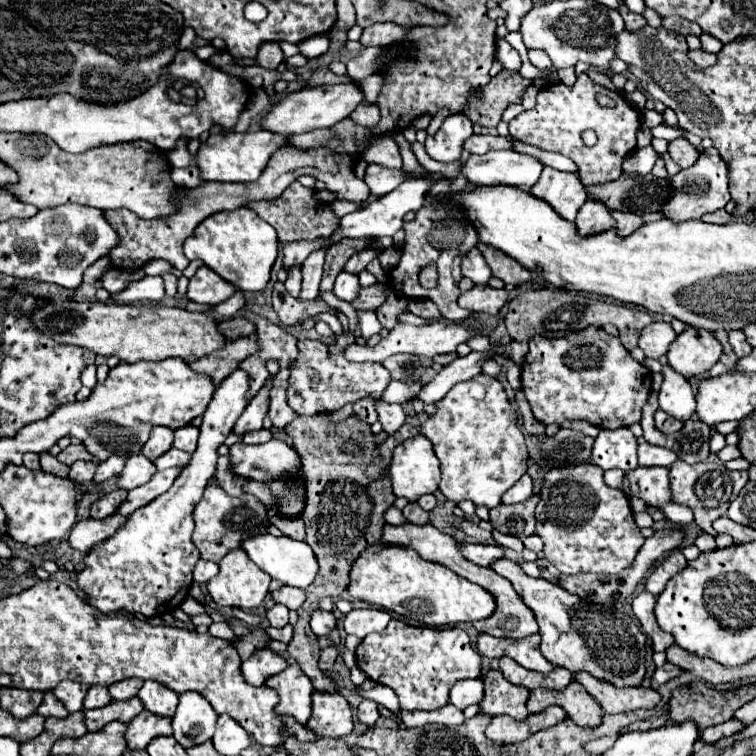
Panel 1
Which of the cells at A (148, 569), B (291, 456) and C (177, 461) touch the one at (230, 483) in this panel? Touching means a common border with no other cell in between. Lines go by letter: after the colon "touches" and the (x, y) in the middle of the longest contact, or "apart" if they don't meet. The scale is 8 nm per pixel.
A: touches (215, 467)
B: touches (232, 470)
C: apart

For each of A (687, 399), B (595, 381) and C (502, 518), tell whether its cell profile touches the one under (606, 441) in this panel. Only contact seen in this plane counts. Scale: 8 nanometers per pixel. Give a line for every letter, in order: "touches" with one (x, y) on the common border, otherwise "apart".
A: apart
B: touches (613, 429)
C: apart

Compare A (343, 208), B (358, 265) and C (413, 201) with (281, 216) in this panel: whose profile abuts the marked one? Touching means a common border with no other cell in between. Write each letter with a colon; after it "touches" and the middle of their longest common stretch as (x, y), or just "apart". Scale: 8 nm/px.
A: touches (332, 211)
B: apart
C: touches (335, 229)

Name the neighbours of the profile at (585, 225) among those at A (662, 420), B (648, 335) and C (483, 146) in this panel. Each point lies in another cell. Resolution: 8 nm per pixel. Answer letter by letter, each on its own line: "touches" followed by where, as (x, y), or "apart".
A: apart
B: apart
C: apart

